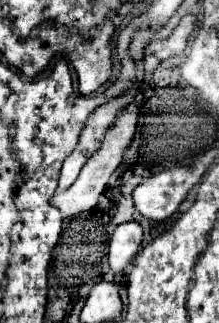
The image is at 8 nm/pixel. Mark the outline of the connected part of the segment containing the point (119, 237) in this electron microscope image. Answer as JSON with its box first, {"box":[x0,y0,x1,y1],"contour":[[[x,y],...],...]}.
{"box":[108,222,142,272],"contour":[[[124,222],[116,226],[108,244],[108,264],[114,272],[124,272],[130,260],[142,248],[142,226],[138,222]]]}

